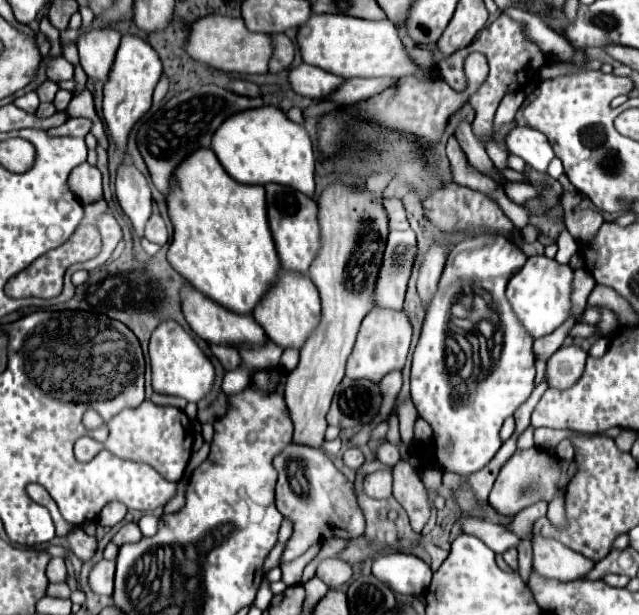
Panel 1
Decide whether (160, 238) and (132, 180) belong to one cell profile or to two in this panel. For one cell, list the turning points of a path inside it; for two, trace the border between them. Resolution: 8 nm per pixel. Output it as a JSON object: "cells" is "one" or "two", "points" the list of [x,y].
{"cells":"two","points":[[144,239],[144,230],[147,221],[151,218],[152,212],[156,209]]}

